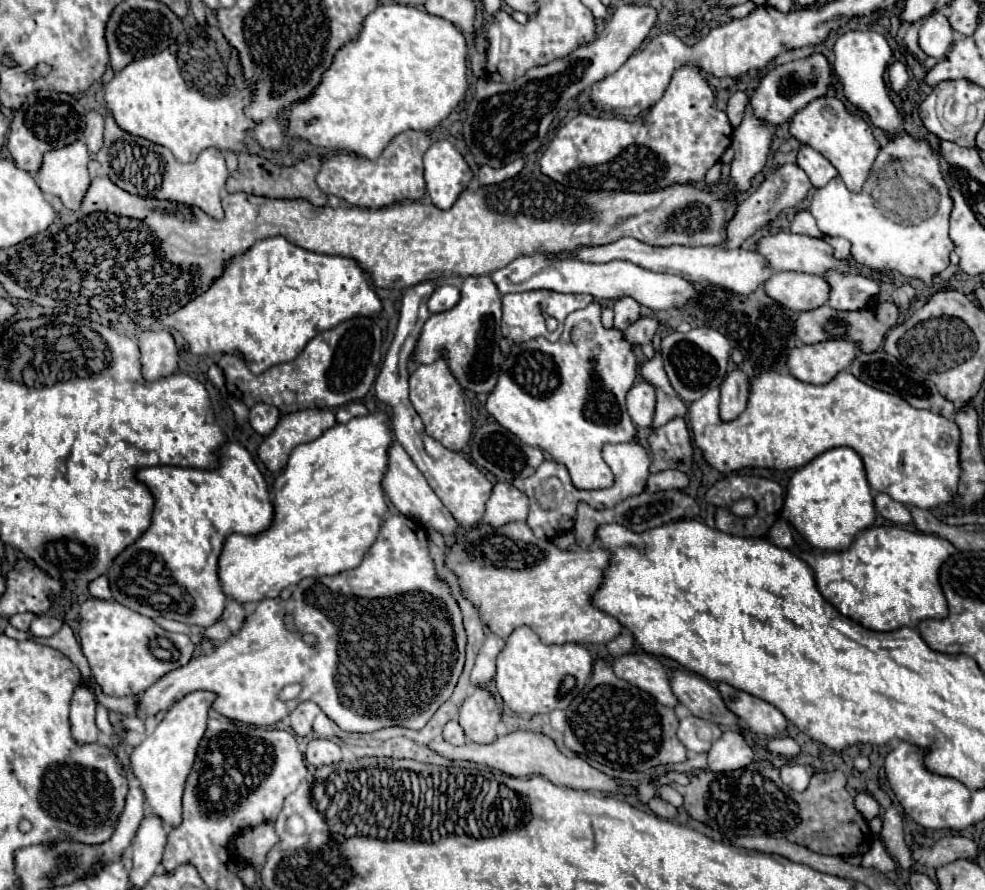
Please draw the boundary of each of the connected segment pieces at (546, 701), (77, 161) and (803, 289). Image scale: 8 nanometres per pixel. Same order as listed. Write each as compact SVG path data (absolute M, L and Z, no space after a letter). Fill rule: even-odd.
M528 626L516 628L504 650L496 658L496 688L504 704L516 714L548 714L556 708L566 710L576 694L584 688L590 670L592 656L580 644L544 644Z
M72 142L44 154L36 182L44 194L58 196L66 208L76 210L90 186L88 148L84 142Z
M774 272L764 282L764 292L782 306L804 312L814 310L828 302L828 284L822 276L800 272Z

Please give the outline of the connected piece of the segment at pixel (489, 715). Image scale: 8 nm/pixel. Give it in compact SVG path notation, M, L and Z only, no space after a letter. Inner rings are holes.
M476 686L474 694L468 696L460 708L460 726L468 740L478 744L496 740L496 724L500 718L500 706L484 686Z

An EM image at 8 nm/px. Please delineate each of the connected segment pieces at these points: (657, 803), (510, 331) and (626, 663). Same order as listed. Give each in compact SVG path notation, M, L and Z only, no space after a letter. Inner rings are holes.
M652 798L652 802L648 802L648 808L650 808L656 816L666 818L666 820L678 816L678 810L676 810L672 804L668 804L666 800L662 800L662 798Z
M528 290L524 294L516 292L516 294L506 294L502 298L502 308L504 308L504 316L502 316L502 334L514 342L524 342L536 336L544 336L550 342L556 342L562 334L562 324L564 318L578 310L588 306L590 302L594 302L594 298L590 294L552 294L552 290ZM544 316L554 316L558 320L558 328L554 332L548 332L546 328L546 318Z
M632 652L612 660L612 668L618 678L650 692L660 704L676 706L678 698L670 686L670 672L668 668L650 654Z

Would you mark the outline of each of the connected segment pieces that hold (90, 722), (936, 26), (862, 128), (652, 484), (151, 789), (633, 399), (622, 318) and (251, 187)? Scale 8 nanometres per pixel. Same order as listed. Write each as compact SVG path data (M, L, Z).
M80 684L72 696L72 710L70 710L70 724L72 736L80 744L96 742L98 740L98 726L96 726L96 700L92 690L86 684Z
M934 12L922 22L918 44L926 56L932 56L938 60L944 58L952 42L954 42L954 34L952 34L946 14Z
M816 98L802 110L798 110L790 120L790 134L802 142L810 144L822 156L826 156L832 166L838 170L846 188L852 192L860 192L868 176L872 174L874 160L880 152L880 146L872 134L872 128L864 122L862 116L852 114L838 98Z
M662 470L656 474L650 474L648 478L648 492L658 492L658 490L670 490L670 488L678 488L684 490L688 486L688 476L680 470Z
M196 690L178 700L166 714L166 718L156 726L156 730L138 744L130 754L130 764L134 776L140 780L140 786L144 790L146 802L150 806L150 812L160 816L164 824L178 826L182 820L182 792L186 778L192 770L198 744L206 732L208 724L208 710L212 702L216 700L216 694Z
M644 380L636 382L626 396L626 404L628 404L628 414L636 426L648 428L652 424L656 394L648 382L644 382Z
M618 298L614 304L614 326L626 330L634 320L640 318L640 304L634 298Z
M238 154L238 160L240 160L238 170L232 172L226 182L228 192L248 192L248 194L252 192L258 196L268 196L268 198L304 198L304 200L312 202L314 206L326 204L326 194L322 190L318 190L316 182L314 182L314 178L322 166L320 156L308 156L292 166L278 166L278 164L272 164L270 160L264 160L262 156L254 156L254 154Z

